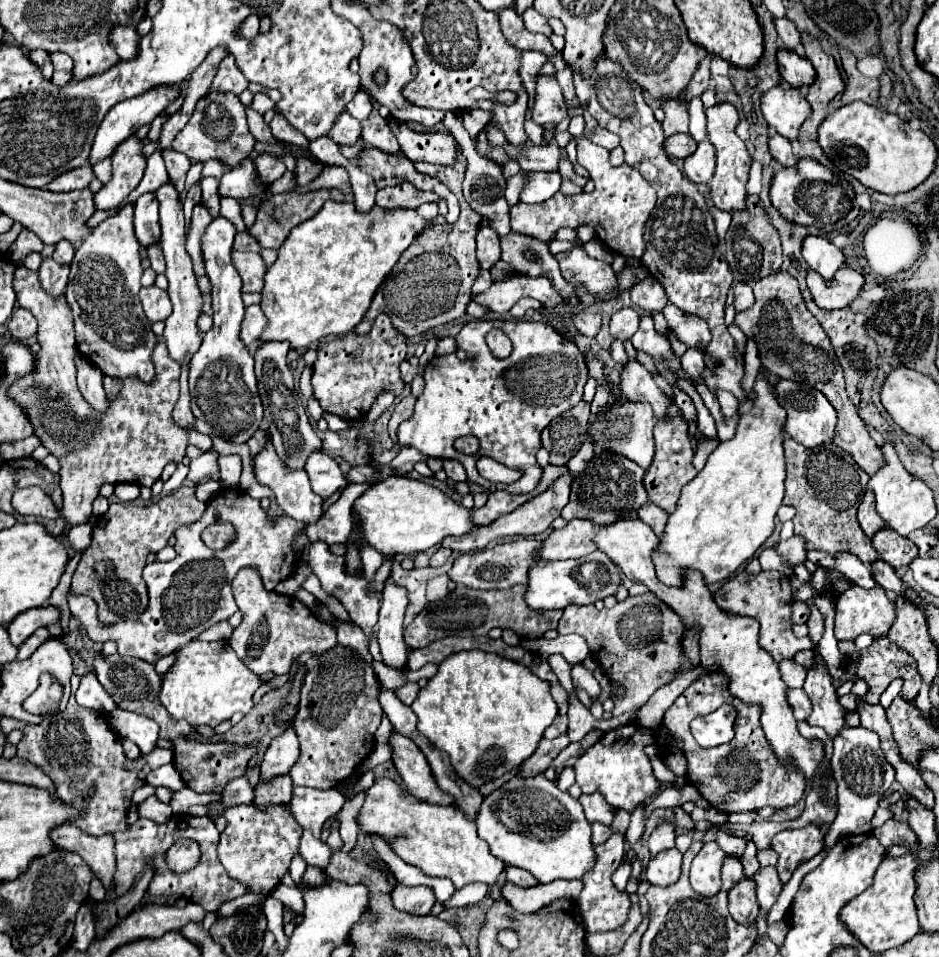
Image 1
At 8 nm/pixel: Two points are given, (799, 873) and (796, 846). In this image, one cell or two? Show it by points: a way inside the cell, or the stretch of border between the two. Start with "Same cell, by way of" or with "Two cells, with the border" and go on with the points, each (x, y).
Two cells, with the border (783, 885), (788, 883), (794, 871), (802, 863), (812, 860), (814, 856), (822, 853), (822, 850), (825, 849)

